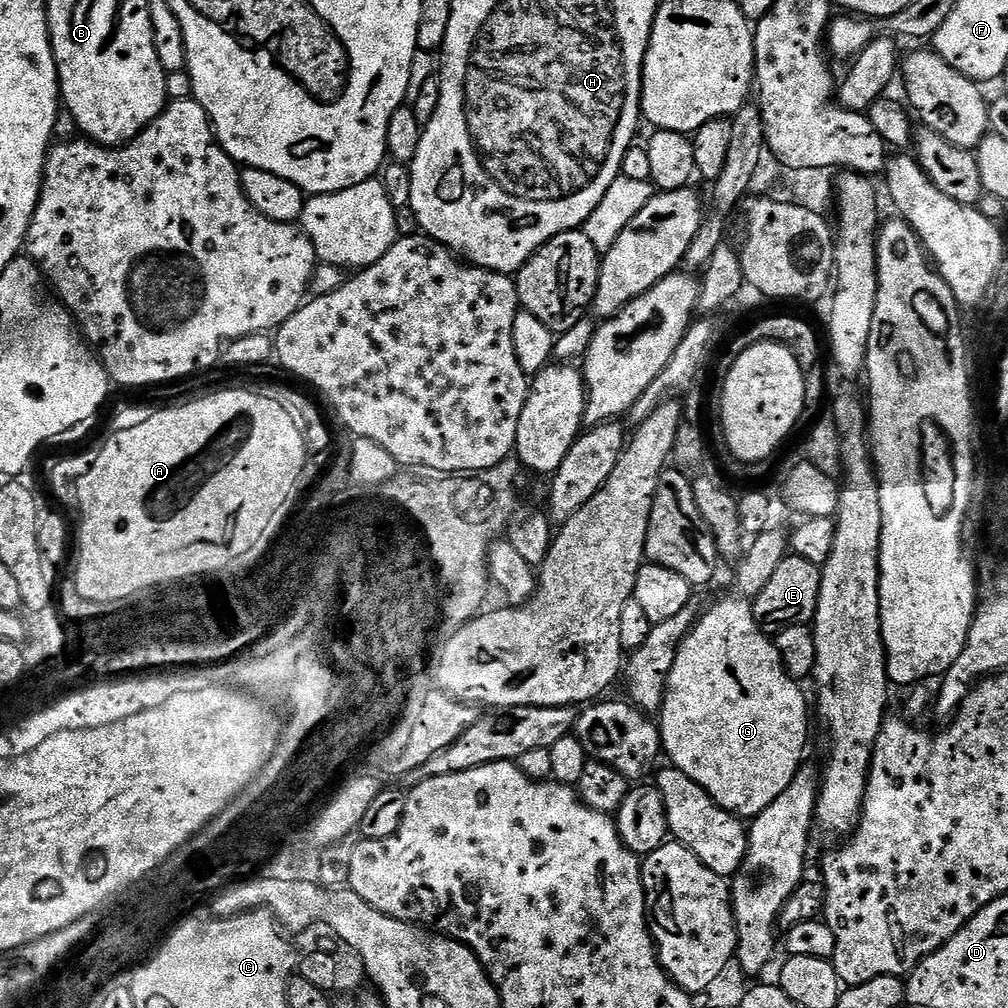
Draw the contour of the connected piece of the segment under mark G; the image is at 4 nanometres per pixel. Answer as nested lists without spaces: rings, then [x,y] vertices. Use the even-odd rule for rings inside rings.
[[[728,596],[725,600],[718,601],[713,608],[705,607],[696,625],[688,631],[687,638],[680,644],[678,654],[674,658],[674,666],[668,675],[668,689],[664,691],[664,705],[661,706],[658,713],[663,755],[672,759],[669,760],[671,767],[682,770],[682,774],[698,782],[698,786],[702,786],[702,790],[710,794],[715,804],[722,806],[728,812],[733,812],[735,816],[755,818],[758,814],[762,814],[762,810],[766,810],[766,806],[770,806],[770,802],[774,802],[774,798],[778,798],[778,794],[782,794],[782,790],[786,790],[786,786],[790,786],[794,774],[805,759],[804,743],[808,740],[808,704],[810,708],[810,700],[809,697],[808,700],[804,697],[804,692],[800,687],[801,685],[787,672],[783,658],[775,643],[770,639],[769,633],[758,626],[752,613],[751,599],[743,600],[740,596]]]

